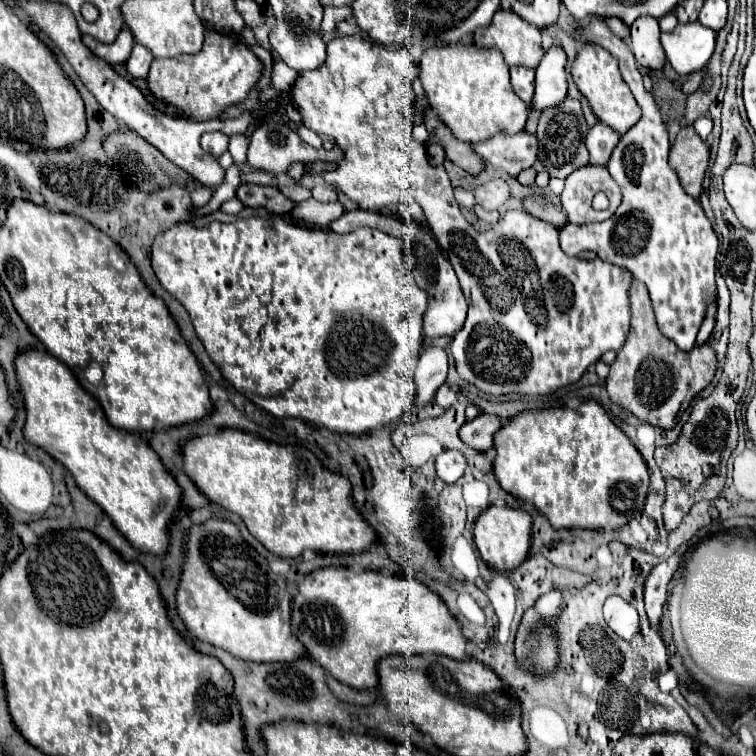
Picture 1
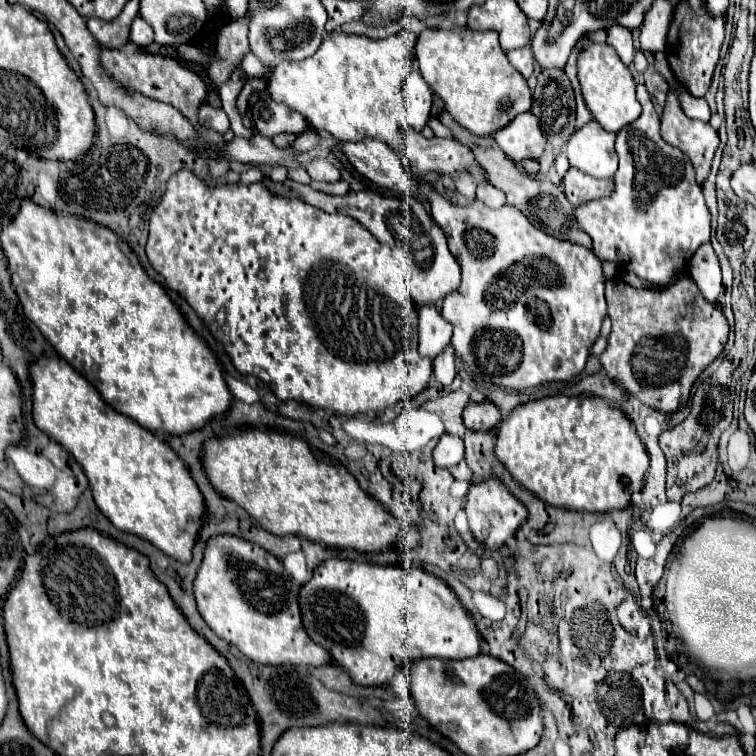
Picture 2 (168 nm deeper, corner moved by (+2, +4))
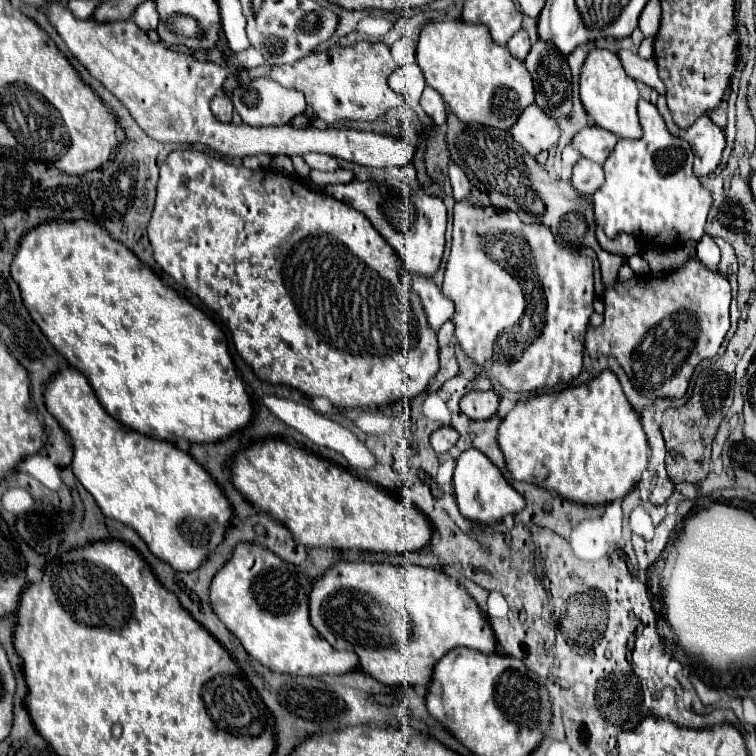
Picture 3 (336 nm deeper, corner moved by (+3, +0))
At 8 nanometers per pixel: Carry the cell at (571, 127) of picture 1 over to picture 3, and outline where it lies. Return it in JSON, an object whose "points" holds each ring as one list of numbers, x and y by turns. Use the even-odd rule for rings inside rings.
{"points":[[541,40,533,44,525,66,533,78,535,104,561,122,571,114,571,70,567,58]]}

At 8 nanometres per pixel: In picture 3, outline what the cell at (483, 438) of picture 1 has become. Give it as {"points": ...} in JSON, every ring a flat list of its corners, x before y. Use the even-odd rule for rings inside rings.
{"points":[[471,390,463,400,461,400,461,412,469,416,471,420,489,420,499,406,499,396,493,390,487,392,475,392]]}

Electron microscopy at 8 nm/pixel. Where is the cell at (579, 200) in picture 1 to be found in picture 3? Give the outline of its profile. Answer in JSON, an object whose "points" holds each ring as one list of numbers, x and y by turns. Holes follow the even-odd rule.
{"points":[[579,160,573,166,573,188,583,194,583,196,591,196,593,192,597,192,597,188,601,188,605,176,603,176,603,168,591,160]]}

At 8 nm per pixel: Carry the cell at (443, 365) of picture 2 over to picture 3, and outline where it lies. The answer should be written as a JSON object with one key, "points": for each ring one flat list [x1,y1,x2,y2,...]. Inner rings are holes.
{"points":[[449,320,447,324,443,324,441,332,437,332,437,338,439,338,439,348,447,348,453,340,455,340,455,334,453,334,453,322]]}

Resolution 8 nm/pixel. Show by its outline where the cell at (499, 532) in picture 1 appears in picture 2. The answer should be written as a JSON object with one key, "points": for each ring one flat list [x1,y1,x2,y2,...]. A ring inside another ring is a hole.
{"points":[[494,474,484,478,482,482,470,484,464,510,468,514,468,524,474,538,478,542,484,542,492,550,498,550,500,546,504,546,506,540,512,538,514,532,520,528,520,524,526,520,526,506,520,500,516,500,502,484,502,480,498,480,498,476]]}

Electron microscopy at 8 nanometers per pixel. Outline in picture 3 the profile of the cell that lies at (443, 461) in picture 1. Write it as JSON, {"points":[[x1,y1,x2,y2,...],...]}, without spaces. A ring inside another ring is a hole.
{"points":[[451,426,439,428,437,432,431,434,431,446,433,446,433,450,435,450,437,456,451,452,457,446,457,440,459,440,457,430,453,430]]}

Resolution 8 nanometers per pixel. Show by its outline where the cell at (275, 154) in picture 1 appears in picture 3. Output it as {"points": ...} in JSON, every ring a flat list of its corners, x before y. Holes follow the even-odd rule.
{"points":[[255,78,249,84,239,86,233,92,231,100,233,100,235,110,243,118,243,122,249,126,281,126,281,124,287,124,297,114,305,112,305,106,307,106,301,92,283,88,277,82,273,82,271,78]]}

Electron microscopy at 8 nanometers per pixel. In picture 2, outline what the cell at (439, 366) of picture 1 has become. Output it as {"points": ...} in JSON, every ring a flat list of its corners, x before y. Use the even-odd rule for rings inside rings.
{"points":[[422,304,420,314,420,354,434,358,452,338,452,326,436,304]]}

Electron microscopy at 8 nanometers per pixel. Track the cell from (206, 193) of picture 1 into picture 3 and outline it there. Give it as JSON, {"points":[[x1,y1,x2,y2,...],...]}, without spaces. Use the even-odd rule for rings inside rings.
{"points":[[53,2,47,8,47,18,57,28,59,36,67,44,69,52,91,72,93,78,97,78,105,88,109,88,109,92,113,92,121,100,121,104,125,104,125,108,129,110,133,120,157,142,167,142,167,144,175,144,175,146,201,144,201,146,205,146,205,148,209,148,209,150,213,150,213,152,217,152,225,158,245,158,245,156,259,156,259,154,303,156,307,152,323,152,323,154,329,154,333,158,351,160,351,162,371,166,371,168,403,166,403,164,409,164,415,156,415,146,409,140,393,138,393,136,381,136,381,134,373,134,373,132,337,130,337,128,317,130,313,126,309,126,307,130,301,130,301,128,293,128,291,124,283,124,283,126,275,126,275,128,253,128,253,126,247,126,247,124,235,126,233,122,223,124,211,114,209,104,211,104,213,96,221,90,225,76,235,72,237,66,233,66,233,64,221,64,219,66,219,64,213,64,213,62,199,62,193,56,189,56,185,52,171,50,161,42,155,44,155,42,149,40,149,36,145,32,141,32,133,24,133,20,109,22,109,24,99,24,93,18,77,20,67,8,63,8,57,2]]}

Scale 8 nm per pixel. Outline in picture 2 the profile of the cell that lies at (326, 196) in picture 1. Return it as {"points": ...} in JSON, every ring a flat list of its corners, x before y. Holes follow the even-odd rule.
{"points":[[312,158,306,164,306,170,308,170,308,174,310,174,312,180,336,182,340,178,340,170,334,164,330,164,328,160,324,160,324,158]]}

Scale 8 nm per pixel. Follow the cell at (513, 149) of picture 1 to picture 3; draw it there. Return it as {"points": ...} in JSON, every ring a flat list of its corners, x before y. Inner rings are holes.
{"points":[[531,104,511,128,511,136,525,152,529,152,529,156,537,156,539,152,557,144,559,126,545,112,541,112,537,104]]}

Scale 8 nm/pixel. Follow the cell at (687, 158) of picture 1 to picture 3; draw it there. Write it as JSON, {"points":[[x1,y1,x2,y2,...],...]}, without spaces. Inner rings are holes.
{"points":[[659,96,657,100,657,110,661,112,669,132,673,136,681,136,683,140,687,140,695,152,695,176,703,178,715,172,715,168,721,162,721,152,725,148,725,134,721,128,717,128,709,116,701,116,693,126,689,126,687,130,677,128,677,124,673,122,669,108,665,104,665,96]]}

